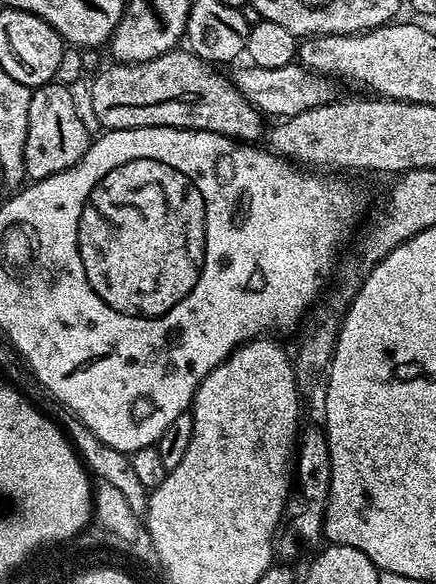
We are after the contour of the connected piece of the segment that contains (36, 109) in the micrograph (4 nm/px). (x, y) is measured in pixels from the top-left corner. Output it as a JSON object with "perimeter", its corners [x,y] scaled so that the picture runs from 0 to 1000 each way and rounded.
{"perimeter":[[[96,144],[78,152],[67,175],[67,229],[57,229],[57,296],[73,310],[101,308],[122,298],[140,298],[158,291],[195,264],[195,257],[209,248],[211,228],[200,228],[200,212],[163,166],[165,152],[151,144]]]}

